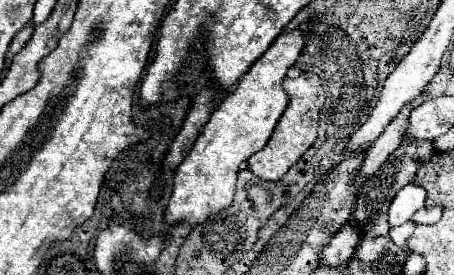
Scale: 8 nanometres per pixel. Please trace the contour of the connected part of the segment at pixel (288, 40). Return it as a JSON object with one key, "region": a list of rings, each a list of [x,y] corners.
{"region":[[[293,29],[281,33],[269,49],[251,65],[233,91],[213,109],[211,119],[203,125],[191,153],[177,167],[173,195],[165,209],[165,221],[173,223],[203,223],[211,213],[229,207],[235,195],[235,179],[241,161],[263,149],[269,141],[279,117],[283,115],[289,95],[283,89],[283,79],[305,47],[305,31]]]}

